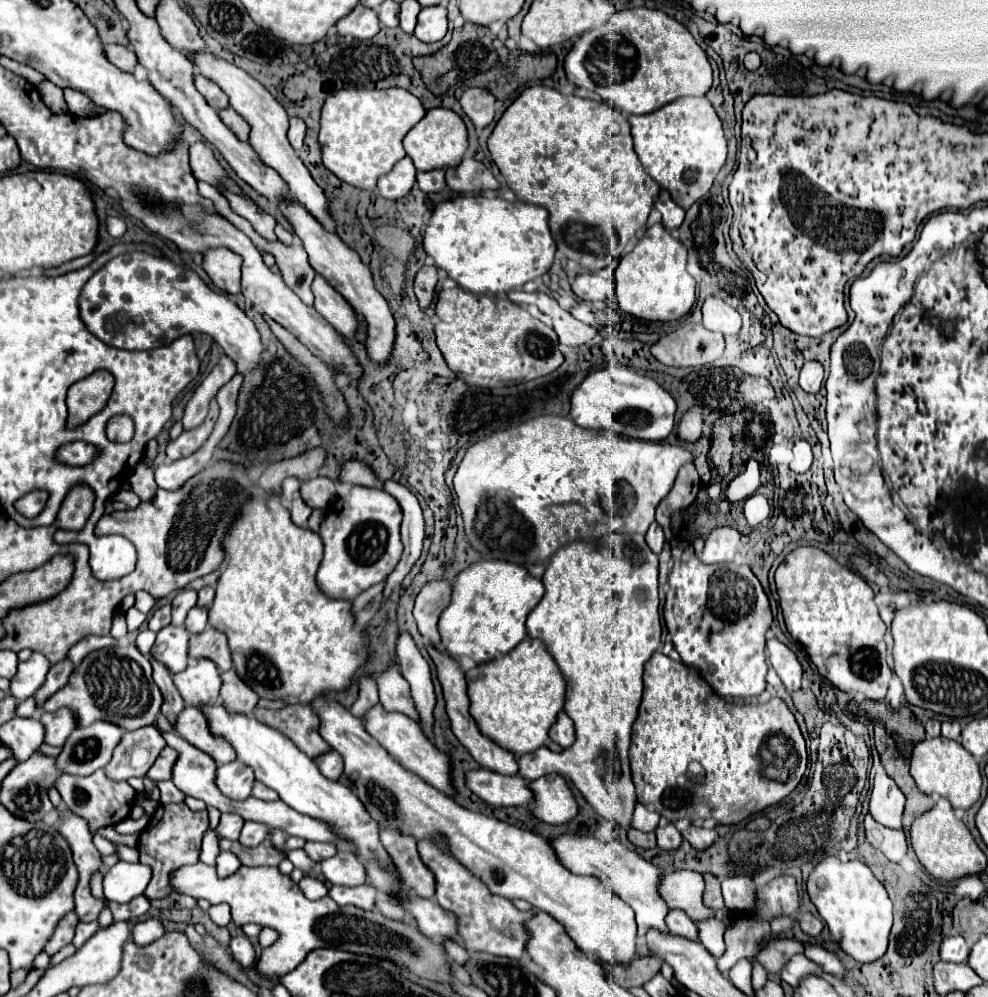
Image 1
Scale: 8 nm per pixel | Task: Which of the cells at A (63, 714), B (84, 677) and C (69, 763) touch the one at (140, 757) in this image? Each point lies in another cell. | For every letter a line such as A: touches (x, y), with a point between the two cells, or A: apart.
A: apart
B: touches (140, 727)
C: touches (114, 750)

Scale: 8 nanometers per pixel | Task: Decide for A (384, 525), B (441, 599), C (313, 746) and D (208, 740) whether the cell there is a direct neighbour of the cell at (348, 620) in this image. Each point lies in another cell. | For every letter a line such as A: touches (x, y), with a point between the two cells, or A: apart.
A: touches (316, 574)
B: apart
C: touches (298, 703)
D: apart

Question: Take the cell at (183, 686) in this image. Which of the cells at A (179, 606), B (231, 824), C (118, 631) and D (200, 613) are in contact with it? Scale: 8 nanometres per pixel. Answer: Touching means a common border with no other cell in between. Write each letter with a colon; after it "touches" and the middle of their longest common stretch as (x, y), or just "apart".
A: apart
B: apart
C: apart
D: apart

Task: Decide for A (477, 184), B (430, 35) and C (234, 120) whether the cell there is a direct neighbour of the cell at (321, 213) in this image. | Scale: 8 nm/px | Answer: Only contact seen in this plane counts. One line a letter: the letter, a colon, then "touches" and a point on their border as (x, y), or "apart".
A: apart
B: apart
C: touches (243, 118)

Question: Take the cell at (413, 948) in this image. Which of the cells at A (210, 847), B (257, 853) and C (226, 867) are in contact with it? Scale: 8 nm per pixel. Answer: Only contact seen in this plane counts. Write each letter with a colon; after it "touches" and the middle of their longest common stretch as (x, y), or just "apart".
A: touches (207, 863)
B: touches (259, 865)
C: touches (229, 875)

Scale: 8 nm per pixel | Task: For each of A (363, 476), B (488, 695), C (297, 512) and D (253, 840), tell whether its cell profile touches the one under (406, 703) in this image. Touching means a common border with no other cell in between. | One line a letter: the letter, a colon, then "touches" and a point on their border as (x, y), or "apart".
A: apart
B: apart
C: apart
D: apart

